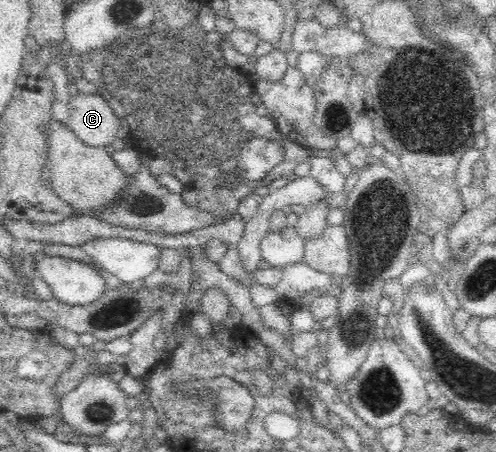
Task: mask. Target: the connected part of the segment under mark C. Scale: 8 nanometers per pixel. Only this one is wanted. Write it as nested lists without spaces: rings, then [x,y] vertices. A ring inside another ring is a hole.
[[[78,94],[71,98],[67,125],[88,146],[105,147],[116,140],[119,116],[98,94]]]

